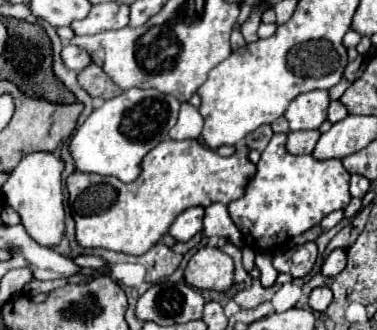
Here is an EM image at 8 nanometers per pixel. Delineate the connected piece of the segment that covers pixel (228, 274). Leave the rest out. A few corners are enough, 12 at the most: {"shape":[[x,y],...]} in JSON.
{"shape":[[204,246],[184,278],[194,288],[224,292],[234,284],[234,262]]}

